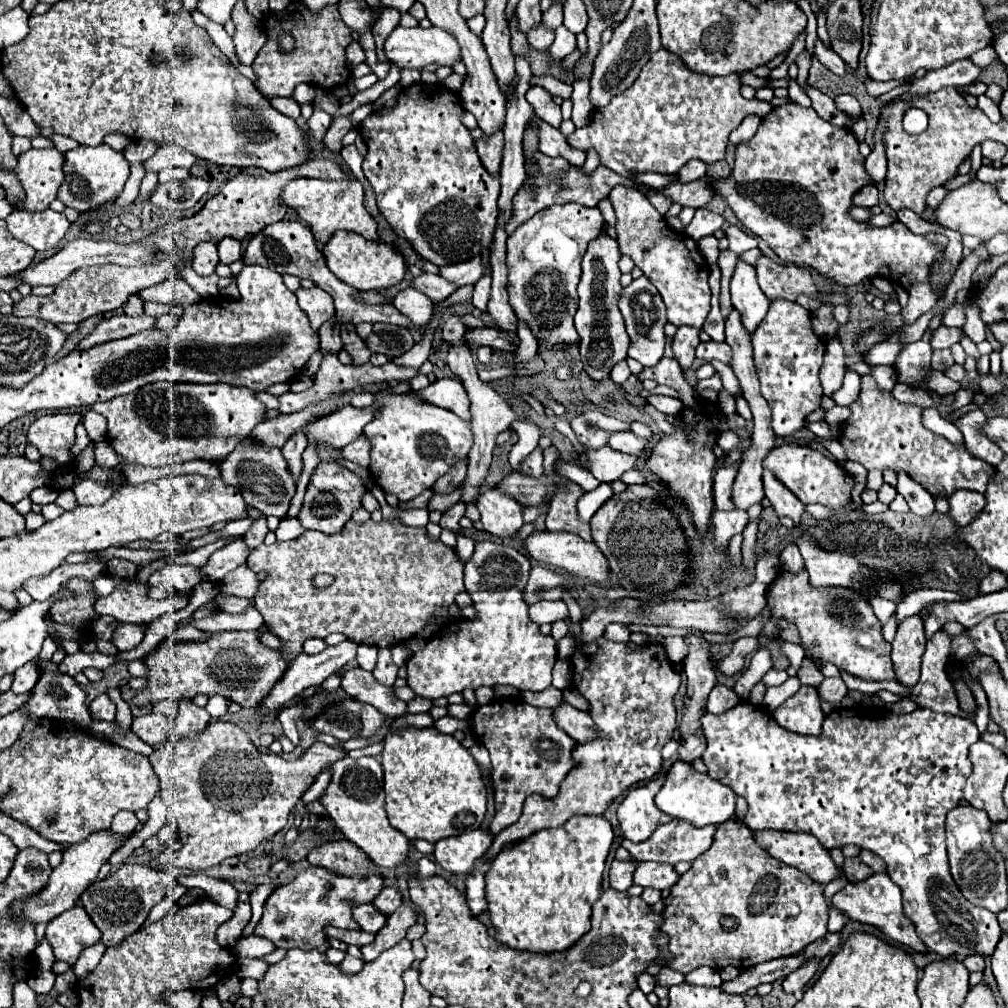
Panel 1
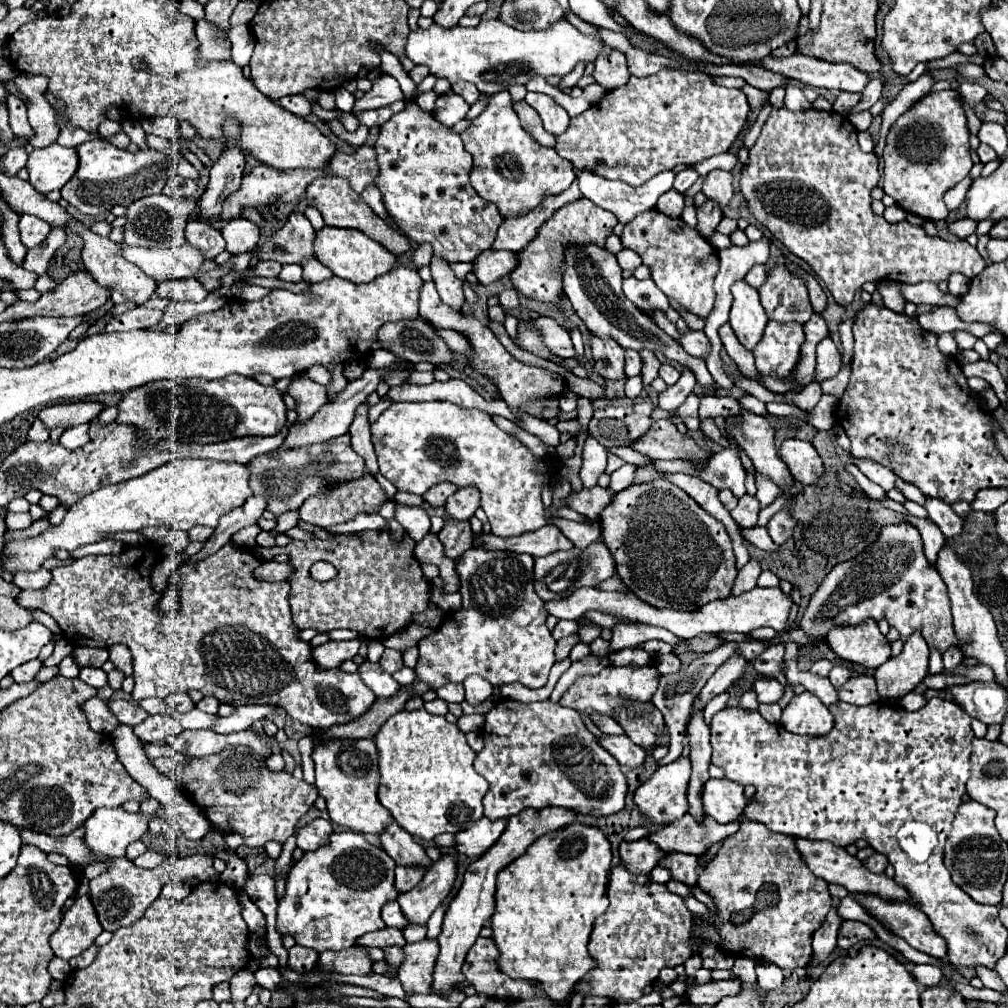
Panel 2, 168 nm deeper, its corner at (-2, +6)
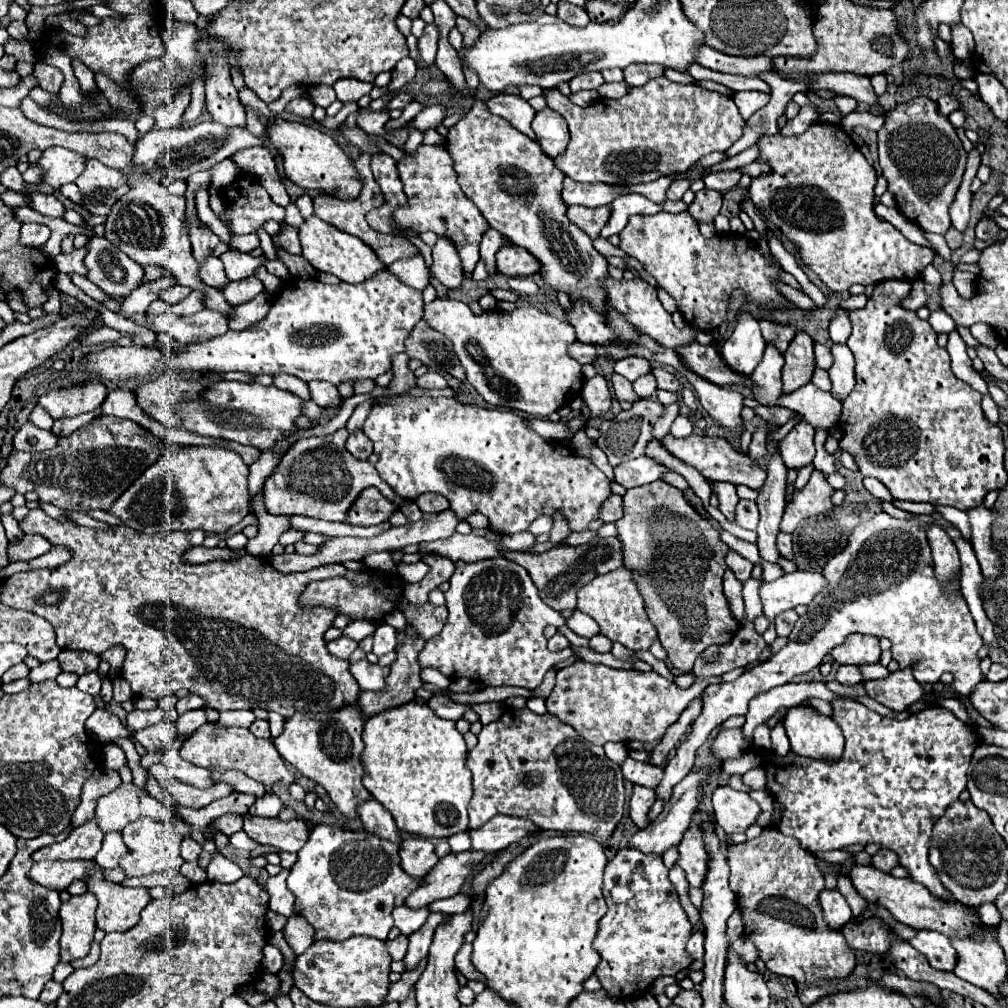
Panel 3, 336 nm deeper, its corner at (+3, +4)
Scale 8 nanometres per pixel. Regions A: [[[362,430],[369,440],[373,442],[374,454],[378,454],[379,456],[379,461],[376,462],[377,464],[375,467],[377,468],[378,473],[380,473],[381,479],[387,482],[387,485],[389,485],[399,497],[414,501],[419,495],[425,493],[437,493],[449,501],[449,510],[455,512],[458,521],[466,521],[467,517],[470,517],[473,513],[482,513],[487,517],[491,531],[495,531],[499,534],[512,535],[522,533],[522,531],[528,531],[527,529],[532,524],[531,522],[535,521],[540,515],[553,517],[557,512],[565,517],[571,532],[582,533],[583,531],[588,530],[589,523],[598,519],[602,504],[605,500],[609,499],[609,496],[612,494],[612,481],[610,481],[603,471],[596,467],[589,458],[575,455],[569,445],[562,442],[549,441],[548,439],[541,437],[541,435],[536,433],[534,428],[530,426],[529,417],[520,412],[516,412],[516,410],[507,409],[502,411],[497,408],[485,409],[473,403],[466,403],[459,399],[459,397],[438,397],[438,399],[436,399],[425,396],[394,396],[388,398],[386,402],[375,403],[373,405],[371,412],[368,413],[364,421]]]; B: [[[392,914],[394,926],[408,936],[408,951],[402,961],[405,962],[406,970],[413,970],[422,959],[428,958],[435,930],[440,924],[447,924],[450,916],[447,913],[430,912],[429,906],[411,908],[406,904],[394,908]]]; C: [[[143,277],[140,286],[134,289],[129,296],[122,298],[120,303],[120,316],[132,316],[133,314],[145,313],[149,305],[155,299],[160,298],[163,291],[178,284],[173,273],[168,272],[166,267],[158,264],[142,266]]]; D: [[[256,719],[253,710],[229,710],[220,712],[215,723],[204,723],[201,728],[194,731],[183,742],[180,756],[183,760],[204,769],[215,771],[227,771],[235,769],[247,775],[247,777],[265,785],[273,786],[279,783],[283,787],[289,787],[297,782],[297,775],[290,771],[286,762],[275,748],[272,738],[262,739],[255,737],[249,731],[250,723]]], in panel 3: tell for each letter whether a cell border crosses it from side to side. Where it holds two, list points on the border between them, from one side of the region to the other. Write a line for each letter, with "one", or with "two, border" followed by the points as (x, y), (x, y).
A: one
B: two, border (430, 912), (423, 924), (408, 936)
C: two, border (167, 271), (163, 276), (154, 281), (140, 284)
D: two, border (215, 722), (217, 725), (239, 725), (247, 728)

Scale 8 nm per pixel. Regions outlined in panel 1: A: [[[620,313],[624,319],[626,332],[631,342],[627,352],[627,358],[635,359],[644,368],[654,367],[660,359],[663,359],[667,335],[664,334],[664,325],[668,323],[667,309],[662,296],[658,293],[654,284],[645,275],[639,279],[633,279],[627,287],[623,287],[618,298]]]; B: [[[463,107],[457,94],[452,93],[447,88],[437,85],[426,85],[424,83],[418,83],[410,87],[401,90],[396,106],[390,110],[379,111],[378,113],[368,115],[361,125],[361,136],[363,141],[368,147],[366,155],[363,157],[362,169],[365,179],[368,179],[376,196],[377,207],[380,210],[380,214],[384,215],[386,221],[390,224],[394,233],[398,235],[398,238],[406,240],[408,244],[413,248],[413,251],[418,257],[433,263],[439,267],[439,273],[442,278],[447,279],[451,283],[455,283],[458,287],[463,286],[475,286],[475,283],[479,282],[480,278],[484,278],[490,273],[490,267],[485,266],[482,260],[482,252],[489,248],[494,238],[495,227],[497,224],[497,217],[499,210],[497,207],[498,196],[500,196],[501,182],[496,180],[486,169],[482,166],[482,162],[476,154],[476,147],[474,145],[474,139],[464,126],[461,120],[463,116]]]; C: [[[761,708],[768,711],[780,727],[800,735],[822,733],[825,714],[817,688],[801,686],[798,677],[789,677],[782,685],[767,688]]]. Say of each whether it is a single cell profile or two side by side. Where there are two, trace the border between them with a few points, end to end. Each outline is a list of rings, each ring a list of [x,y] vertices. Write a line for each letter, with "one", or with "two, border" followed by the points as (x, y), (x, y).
A: one
B: two, border (480, 255), (476, 254), (466, 261), (456, 262), (439, 268)
C: two, border (801, 686), (796, 692), (786, 698), (773, 711), (772, 715)

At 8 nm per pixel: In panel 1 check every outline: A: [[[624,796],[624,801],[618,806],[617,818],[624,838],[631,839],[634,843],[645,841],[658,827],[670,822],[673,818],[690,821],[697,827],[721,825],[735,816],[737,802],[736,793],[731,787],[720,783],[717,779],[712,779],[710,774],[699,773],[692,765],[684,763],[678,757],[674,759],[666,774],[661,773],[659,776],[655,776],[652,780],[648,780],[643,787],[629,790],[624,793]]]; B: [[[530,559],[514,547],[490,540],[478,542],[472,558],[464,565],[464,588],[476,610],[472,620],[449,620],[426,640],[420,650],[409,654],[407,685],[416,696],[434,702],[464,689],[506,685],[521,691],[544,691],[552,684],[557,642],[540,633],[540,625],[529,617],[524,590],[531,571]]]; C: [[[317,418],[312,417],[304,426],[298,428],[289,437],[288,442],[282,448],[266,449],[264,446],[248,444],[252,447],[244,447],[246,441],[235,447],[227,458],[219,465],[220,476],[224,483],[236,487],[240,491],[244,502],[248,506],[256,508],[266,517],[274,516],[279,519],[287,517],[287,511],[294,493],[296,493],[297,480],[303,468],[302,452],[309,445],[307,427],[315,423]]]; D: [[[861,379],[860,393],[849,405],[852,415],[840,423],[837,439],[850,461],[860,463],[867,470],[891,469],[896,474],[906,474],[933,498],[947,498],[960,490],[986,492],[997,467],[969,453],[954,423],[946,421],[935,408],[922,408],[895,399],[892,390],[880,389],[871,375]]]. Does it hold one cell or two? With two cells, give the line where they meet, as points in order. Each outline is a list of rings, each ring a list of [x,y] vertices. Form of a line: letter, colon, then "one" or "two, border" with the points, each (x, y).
A: two, border (666, 773), (663, 783), (654, 795), (654, 802), (663, 812), (673, 817)
B: one
C: two, border (281, 448), (281, 455), (286, 460), (289, 471), (296, 480)
D: two, border (925, 408), (922, 413), (922, 423), (927, 428), (955, 443), (962, 442)

